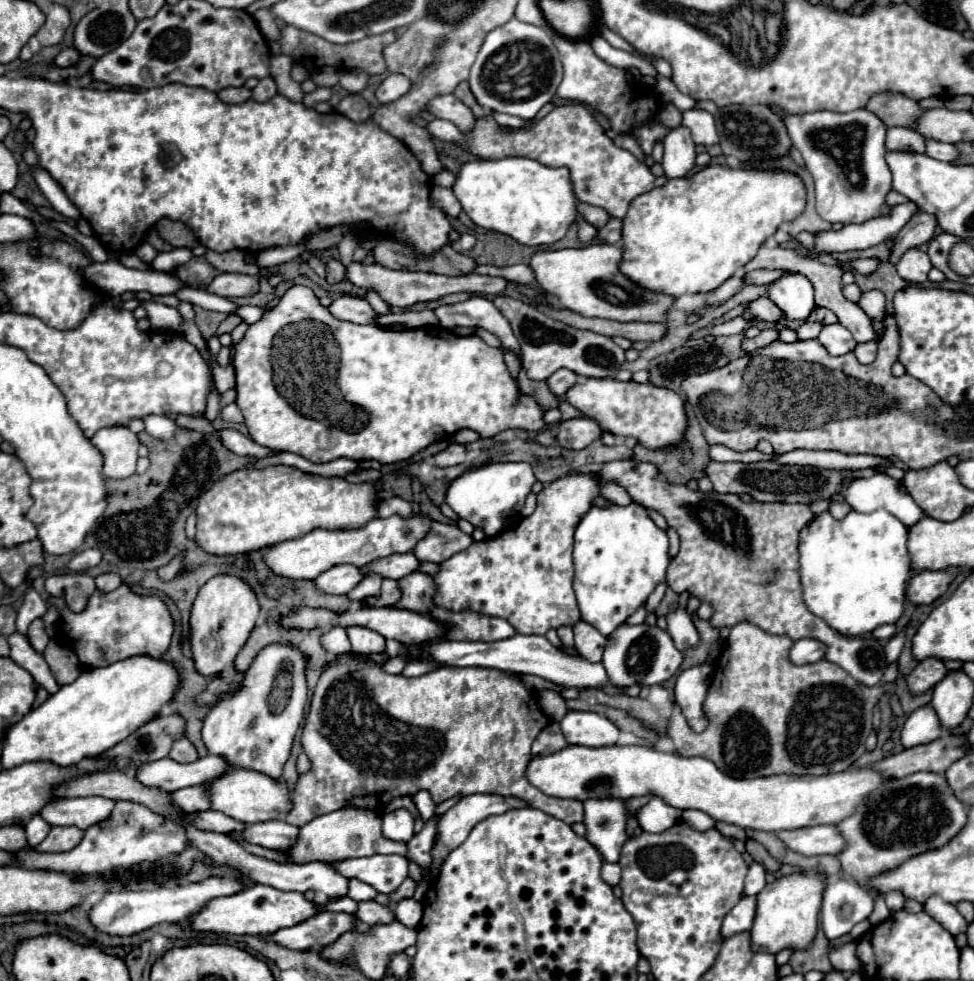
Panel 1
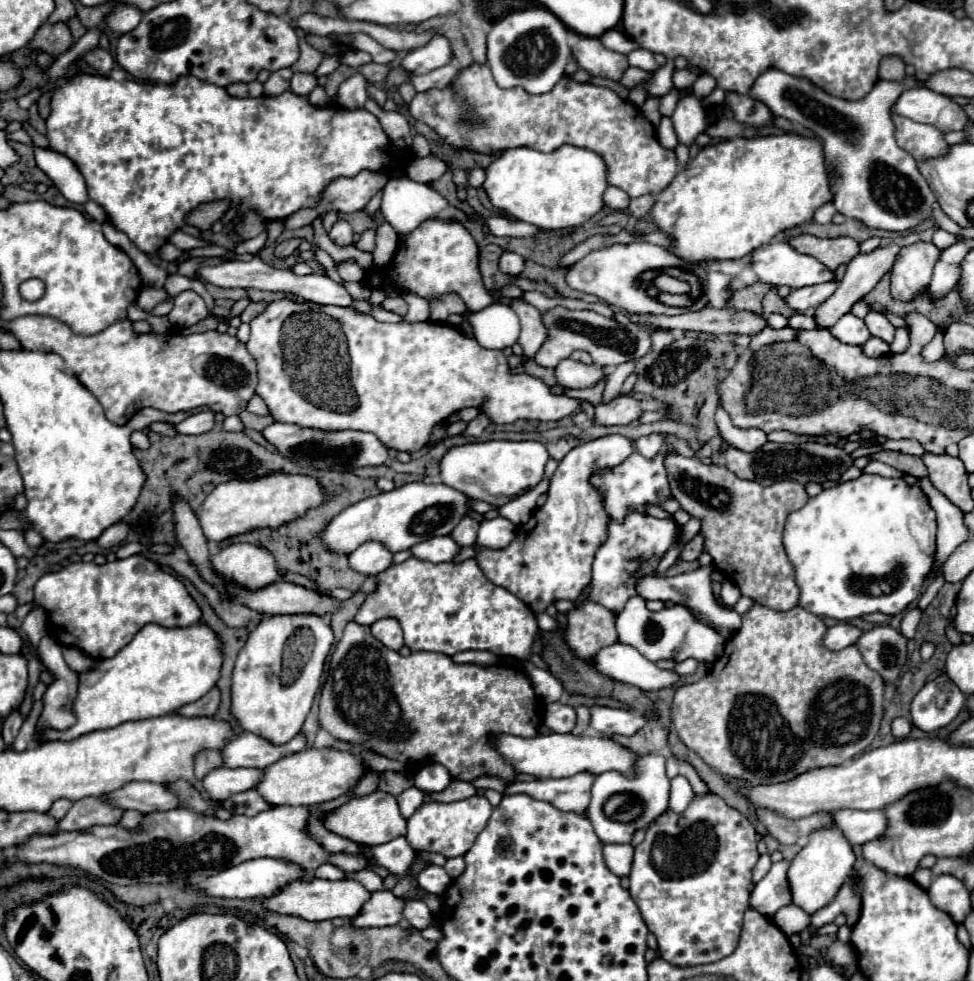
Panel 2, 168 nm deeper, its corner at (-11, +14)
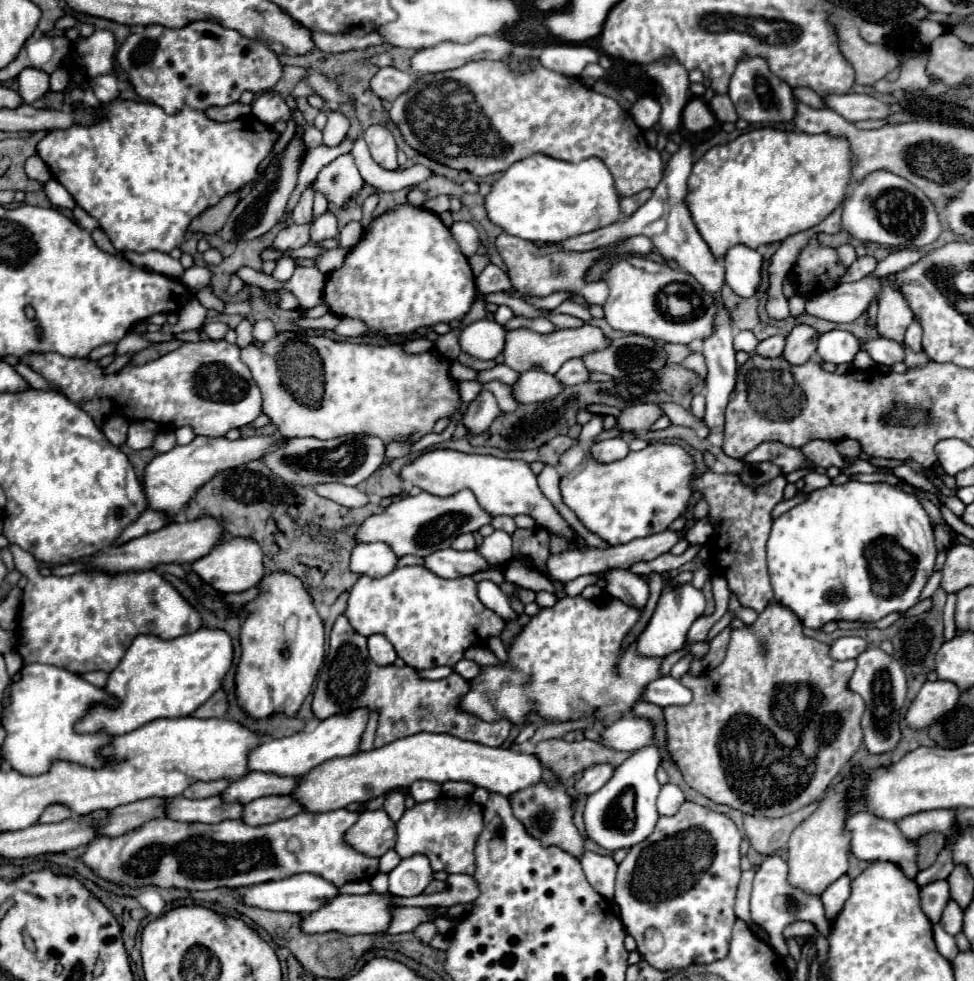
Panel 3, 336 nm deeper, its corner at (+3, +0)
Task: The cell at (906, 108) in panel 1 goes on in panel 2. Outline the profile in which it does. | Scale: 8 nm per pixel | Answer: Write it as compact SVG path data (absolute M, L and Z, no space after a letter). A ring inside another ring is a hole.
M894 55L882 57L882 61L880 61L880 79L900 81L904 77L906 77L906 73L904 73L904 61L902 61L902 57L894 57Z

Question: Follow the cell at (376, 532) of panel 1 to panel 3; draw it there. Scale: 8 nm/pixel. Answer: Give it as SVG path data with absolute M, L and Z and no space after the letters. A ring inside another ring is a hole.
M468 489L452 497L436 497L422 491L416 497L406 495L390 503L382 513L366 517L366 521L358 527L354 539L356 543L382 541L396 553L396 557L404 557L404 555L424 557L430 555L432 551L450 547L452 539L456 539L462 533L478 531L482 525L490 523L490 519L492 517L480 509L476 497Z

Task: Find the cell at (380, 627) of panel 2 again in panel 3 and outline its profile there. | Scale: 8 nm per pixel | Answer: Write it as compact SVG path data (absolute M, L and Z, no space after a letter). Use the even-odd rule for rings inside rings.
M370 635L368 637L368 651L370 651L370 659L376 665L392 665L396 659L396 651L384 635Z

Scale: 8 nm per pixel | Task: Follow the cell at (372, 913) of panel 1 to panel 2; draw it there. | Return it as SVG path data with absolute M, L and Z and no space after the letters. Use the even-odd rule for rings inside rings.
M406 899L406 909L404 909L404 919L416 927L416 929L426 929L432 925L432 911L424 901L412 901Z

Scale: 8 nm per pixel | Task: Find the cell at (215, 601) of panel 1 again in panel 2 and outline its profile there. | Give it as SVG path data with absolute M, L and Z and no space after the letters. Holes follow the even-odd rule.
M232 543L222 547L212 557L212 569L248 589L262 589L280 577L274 555L252 543Z

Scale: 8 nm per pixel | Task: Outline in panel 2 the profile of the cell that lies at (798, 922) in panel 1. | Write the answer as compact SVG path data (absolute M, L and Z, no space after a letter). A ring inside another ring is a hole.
M836 825L816 829L814 833L810 833L806 847L802 847L802 851L792 859L792 865L788 869L788 881L790 881L794 905L802 907L810 915L826 907L838 893L840 885L854 871L854 861L856 855L852 851L850 841L846 841L846 837Z

